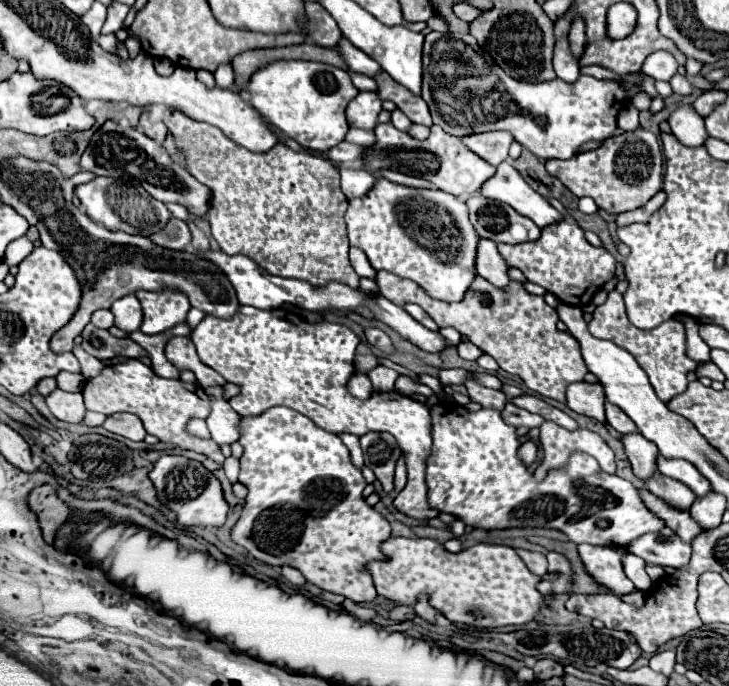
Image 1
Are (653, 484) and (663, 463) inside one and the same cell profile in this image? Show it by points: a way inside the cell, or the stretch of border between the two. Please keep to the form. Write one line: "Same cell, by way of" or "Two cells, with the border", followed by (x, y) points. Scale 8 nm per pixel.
Two cells, with the border (658, 471), (664, 474), (664, 476), (679, 480), (682, 484), (688, 486), (697, 498)

